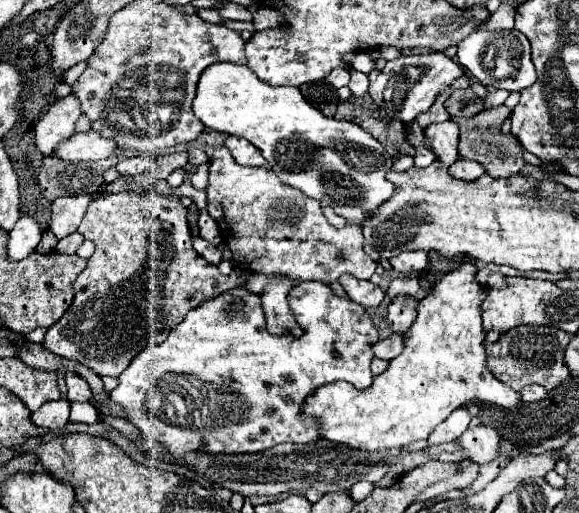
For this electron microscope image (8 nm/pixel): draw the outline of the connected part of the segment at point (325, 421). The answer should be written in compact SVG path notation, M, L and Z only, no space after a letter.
M467 262L457 270L445 274L433 288L433 292L419 302L417 318L405 334L403 352L389 362L389 368L373 378L369 388L357 390L349 382L333 382L317 388L305 398L301 406L301 416L313 418L319 428L319 438L339 442L357 450L381 452L389 448L403 448L407 444L427 440L429 434L439 426L455 408L467 406L471 402L489 402L501 408L507 408L515 414L521 414L521 392L515 392L501 384L485 366L485 348L483 348L483 326L481 326L481 300L485 298L485 288L475 280L475 264Z

